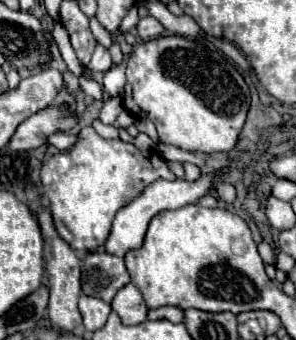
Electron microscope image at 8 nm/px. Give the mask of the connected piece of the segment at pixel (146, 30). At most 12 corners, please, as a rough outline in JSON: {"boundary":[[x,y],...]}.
{"boundary":[[145,17],[137,23],[143,41],[163,35],[157,19]]}

